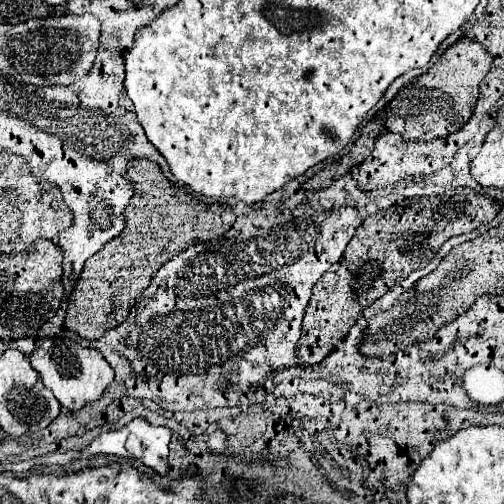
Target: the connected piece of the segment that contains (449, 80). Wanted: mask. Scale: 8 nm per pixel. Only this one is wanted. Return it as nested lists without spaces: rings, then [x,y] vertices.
[[[461,37],[427,73],[413,79],[393,97],[393,101],[383,111],[385,129],[399,133],[403,139],[411,141],[431,141],[457,133],[471,119],[479,99],[479,83],[489,73],[489,69],[491,57],[483,49],[483,45],[473,39]]]

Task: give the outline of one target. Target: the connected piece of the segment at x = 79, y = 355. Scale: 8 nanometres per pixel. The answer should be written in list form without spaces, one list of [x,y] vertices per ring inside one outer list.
[[[47,337],[47,339],[41,339],[37,349],[33,351],[33,355],[29,357],[31,359],[31,365],[33,369],[41,375],[41,381],[47,389],[53,391],[53,395],[59,399],[61,407],[69,409],[69,411],[77,411],[81,409],[85,403],[91,403],[95,399],[101,397],[103,389],[113,381],[113,369],[111,365],[105,361],[105,357],[97,351],[97,349],[89,349],[89,347],[81,347],[77,341],[73,339],[67,339],[67,337]]]

